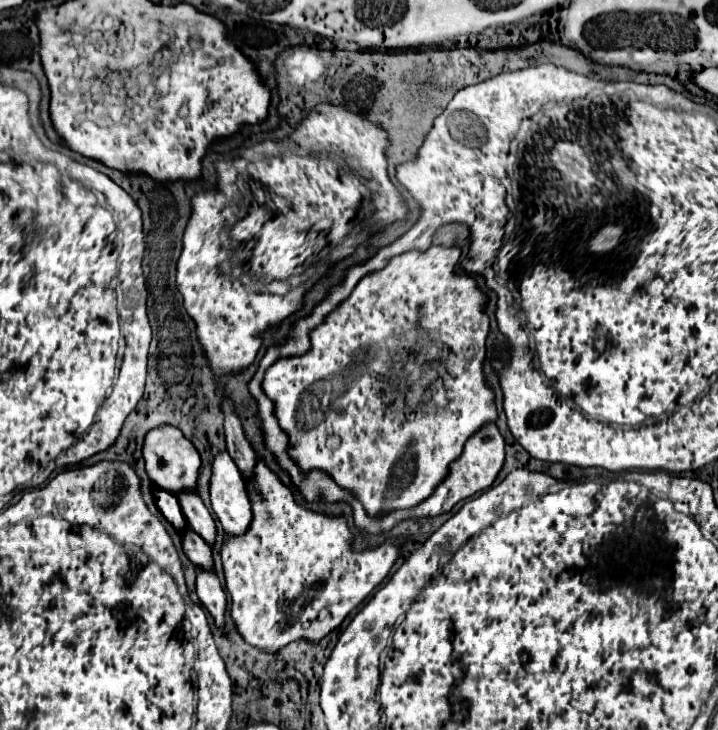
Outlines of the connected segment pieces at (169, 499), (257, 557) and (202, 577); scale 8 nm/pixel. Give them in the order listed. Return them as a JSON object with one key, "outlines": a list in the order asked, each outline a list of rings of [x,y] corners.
{"outlines":[[[[154,488],[152,490],[154,496],[156,496],[156,504],[160,508],[160,512],[164,514],[164,518],[178,530],[178,534],[182,534],[186,528],[188,528],[188,522],[184,520],[184,514],[180,510],[180,504],[178,504],[178,498],[160,490],[160,488]]],[[[258,460],[254,478],[248,482],[248,494],[254,512],[248,532],[236,538],[226,536],[222,544],[226,588],[232,598],[230,614],[236,622],[236,628],[242,632],[248,644],[268,652],[278,652],[288,642],[302,636],[318,642],[322,636],[340,626],[348,612],[356,608],[388,576],[394,560],[398,558],[400,544],[386,540],[376,550],[366,550],[362,554],[350,552],[352,534],[344,518],[330,518],[298,506],[290,494],[290,488],[284,486],[278,476],[264,466],[262,460]]],[[[196,568],[196,592],[204,608],[214,618],[214,624],[218,628],[224,628],[224,614],[226,614],[226,592],[220,586],[220,580],[214,572],[204,572]]]]}

